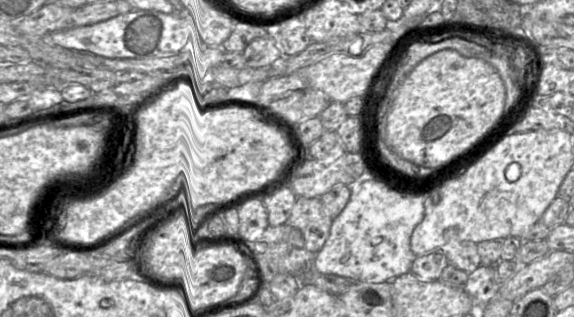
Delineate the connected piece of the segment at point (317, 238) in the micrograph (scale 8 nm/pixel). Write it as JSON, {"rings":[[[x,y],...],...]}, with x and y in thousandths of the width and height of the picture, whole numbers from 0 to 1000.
{"rings":[[[517,621],[498,707],[519,722],[533,782],[552,798],[573,744],[578,694],[556,625]]]}

